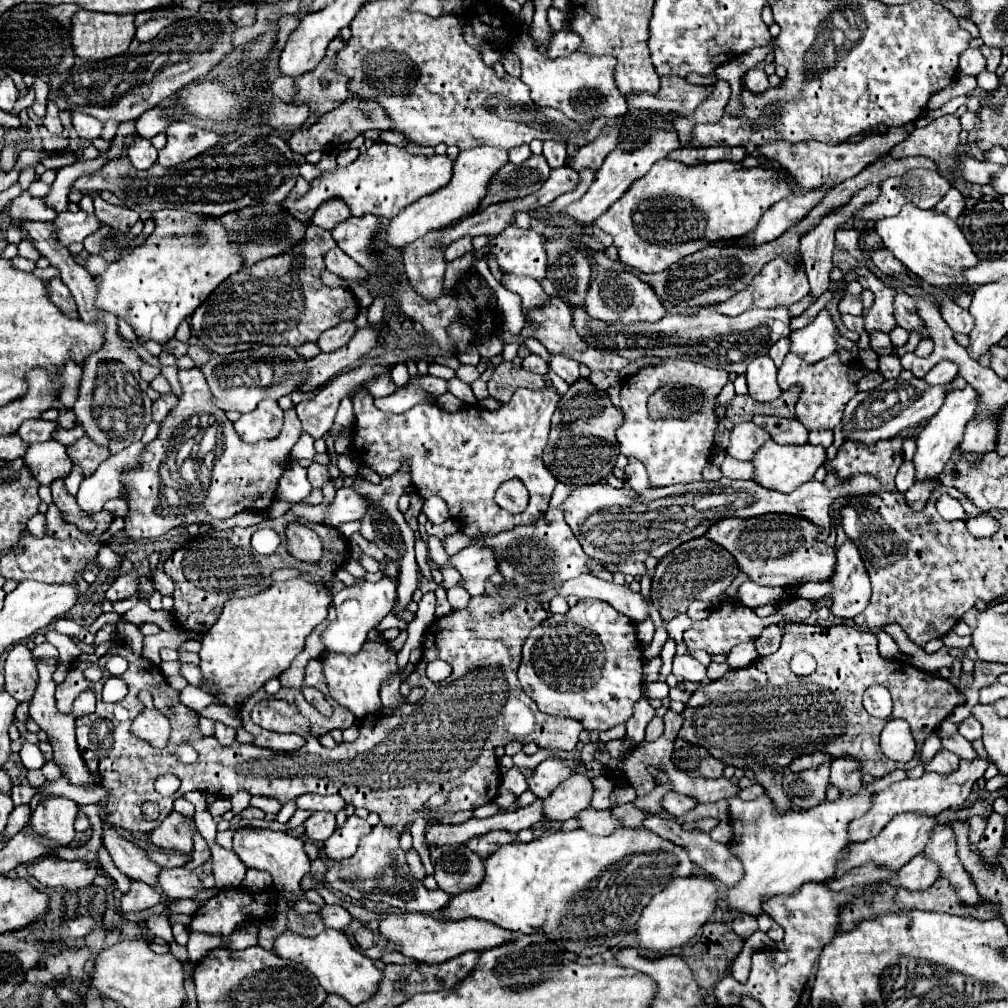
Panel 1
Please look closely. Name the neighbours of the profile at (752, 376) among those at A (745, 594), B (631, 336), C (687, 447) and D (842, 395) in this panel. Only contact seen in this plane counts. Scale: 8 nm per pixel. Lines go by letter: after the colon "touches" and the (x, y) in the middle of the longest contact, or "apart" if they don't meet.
A: apart
B: touches (751, 359)
C: apart
D: touches (777, 380)

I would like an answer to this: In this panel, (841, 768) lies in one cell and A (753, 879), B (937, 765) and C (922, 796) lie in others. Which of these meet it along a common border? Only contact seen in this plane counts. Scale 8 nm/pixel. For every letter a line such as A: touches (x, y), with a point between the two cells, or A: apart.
A: touches (851, 791)
B: apart
C: apart

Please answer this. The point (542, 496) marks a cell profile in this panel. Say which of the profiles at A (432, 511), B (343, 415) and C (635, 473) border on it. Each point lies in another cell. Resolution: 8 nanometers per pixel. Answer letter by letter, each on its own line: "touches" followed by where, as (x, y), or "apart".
A: touches (442, 500)
B: touches (353, 411)
C: apart

